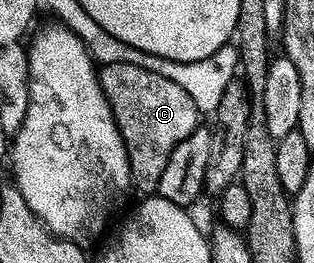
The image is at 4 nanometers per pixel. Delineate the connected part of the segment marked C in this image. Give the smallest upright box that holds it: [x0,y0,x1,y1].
[99,61,201,195]

